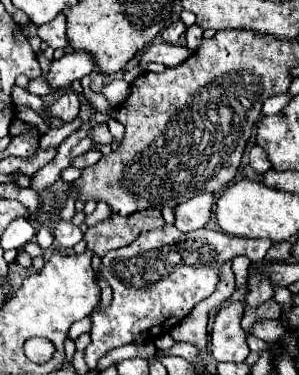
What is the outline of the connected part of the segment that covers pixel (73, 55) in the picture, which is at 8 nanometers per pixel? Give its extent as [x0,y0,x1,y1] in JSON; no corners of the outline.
[46,51,94,89]

